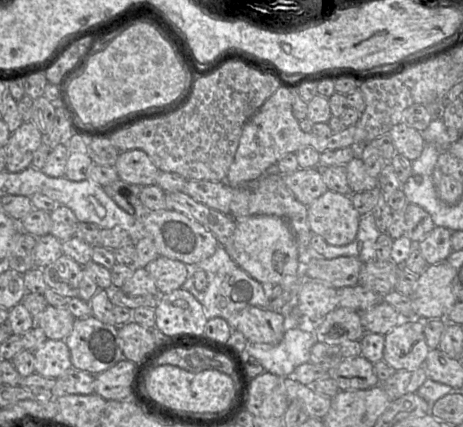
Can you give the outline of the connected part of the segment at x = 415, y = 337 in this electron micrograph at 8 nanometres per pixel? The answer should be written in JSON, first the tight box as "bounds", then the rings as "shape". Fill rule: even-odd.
{"bounds":[383,318,430,370],"shape":[[[405,318],[385,334],[383,360],[395,370],[421,367],[430,350],[424,335],[424,321]]]}

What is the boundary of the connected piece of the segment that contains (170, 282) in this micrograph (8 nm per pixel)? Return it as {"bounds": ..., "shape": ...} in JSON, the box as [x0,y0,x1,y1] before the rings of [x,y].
{"bounds":[145,256,191,295],"shape":[[[158,256],[145,269],[155,282],[160,295],[182,288],[191,275],[188,265],[163,256]]]}

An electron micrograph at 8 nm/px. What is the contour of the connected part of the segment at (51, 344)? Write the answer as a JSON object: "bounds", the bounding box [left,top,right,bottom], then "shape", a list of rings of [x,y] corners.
{"bounds":[34,340,72,379],"shape":[[[46,340],[34,356],[35,372],[46,378],[56,379],[72,367],[65,340]]]}

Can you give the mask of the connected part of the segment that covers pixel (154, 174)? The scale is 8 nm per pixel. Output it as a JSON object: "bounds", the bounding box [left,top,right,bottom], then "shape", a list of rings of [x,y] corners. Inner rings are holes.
{"bounds":[114,150,160,187],"shape":[[[142,150],[120,152],[114,167],[119,179],[140,187],[157,184],[160,172]]]}

